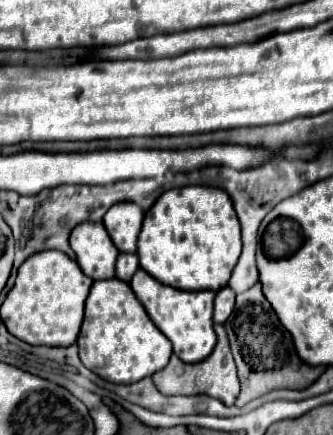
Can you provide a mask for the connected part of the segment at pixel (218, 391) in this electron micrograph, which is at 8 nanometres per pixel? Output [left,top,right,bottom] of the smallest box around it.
[153,325,239,405]

